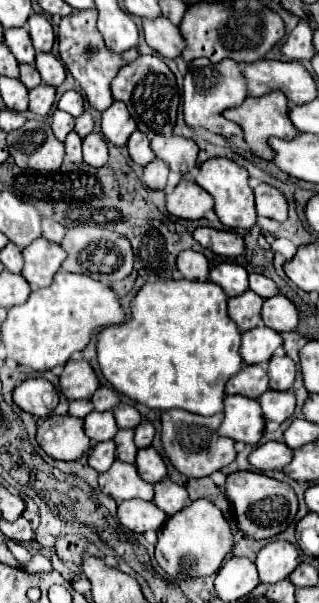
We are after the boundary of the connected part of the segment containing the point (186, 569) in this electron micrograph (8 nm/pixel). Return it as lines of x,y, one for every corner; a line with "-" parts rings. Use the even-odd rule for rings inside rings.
195,500
181,512
167,518
159,530
155,558
171,578
179,578
181,574
185,574
185,578
205,578
221,568
225,556
233,550
233,546
233,530
223,512
209,500

